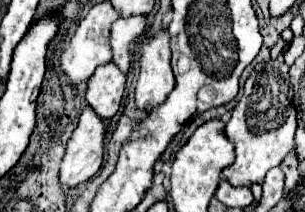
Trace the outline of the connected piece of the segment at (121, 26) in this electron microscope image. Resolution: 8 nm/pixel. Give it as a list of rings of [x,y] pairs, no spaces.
[[[128,16],[128,18],[120,18],[112,24],[112,32],[110,32],[110,44],[112,44],[112,60],[118,64],[118,68],[122,68],[122,72],[128,72],[130,68],[130,50],[132,44],[138,42],[140,36],[144,36],[146,32],[146,16]]]

